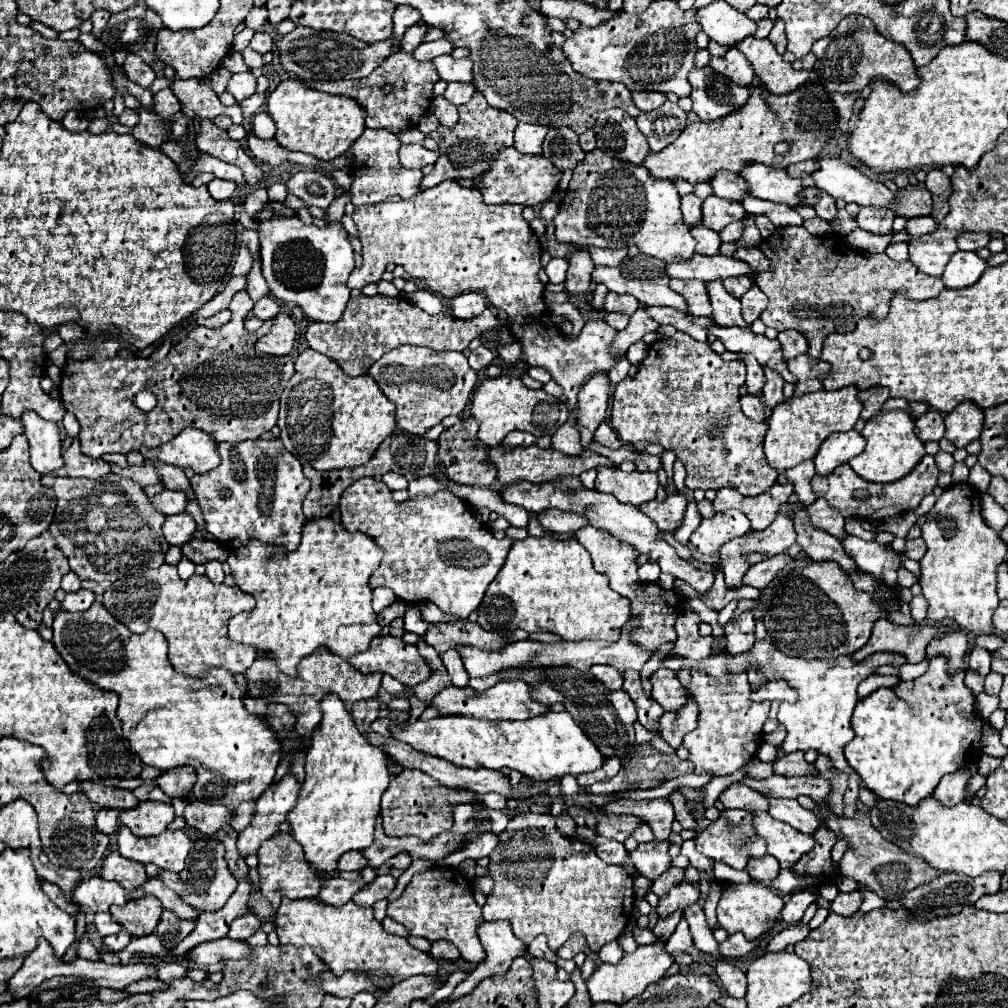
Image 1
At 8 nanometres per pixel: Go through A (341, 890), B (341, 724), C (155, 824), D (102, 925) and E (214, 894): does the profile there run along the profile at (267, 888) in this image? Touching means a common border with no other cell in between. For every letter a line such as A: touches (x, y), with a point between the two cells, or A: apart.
A: touches (322, 886)
B: touches (306, 857)
C: apart
D: apart
E: apart

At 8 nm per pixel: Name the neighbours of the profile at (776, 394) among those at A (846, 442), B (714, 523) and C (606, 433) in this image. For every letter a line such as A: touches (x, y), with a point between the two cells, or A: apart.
A: apart
B: apart
C: apart

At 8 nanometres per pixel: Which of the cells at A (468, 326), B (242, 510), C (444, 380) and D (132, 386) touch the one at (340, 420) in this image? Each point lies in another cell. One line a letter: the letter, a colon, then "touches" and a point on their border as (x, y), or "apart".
A: touches (336, 362)
B: touches (290, 452)
C: touches (386, 398)
D: touches (283, 390)

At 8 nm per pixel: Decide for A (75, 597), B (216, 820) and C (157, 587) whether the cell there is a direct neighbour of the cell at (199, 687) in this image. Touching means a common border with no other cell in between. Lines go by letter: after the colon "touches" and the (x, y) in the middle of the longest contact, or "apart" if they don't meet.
A: touches (78, 611)
B: touches (215, 803)
C: touches (167, 647)

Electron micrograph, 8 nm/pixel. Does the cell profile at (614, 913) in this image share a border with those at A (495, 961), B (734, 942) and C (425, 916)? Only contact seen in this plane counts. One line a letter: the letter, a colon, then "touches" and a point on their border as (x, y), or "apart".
A: touches (511, 929)
B: apart
C: touches (481, 913)

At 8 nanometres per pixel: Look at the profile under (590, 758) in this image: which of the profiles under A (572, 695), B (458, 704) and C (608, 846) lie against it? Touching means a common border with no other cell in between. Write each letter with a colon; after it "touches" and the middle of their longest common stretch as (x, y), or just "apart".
A: touches (584, 733)
B: touches (494, 719)
C: apart

